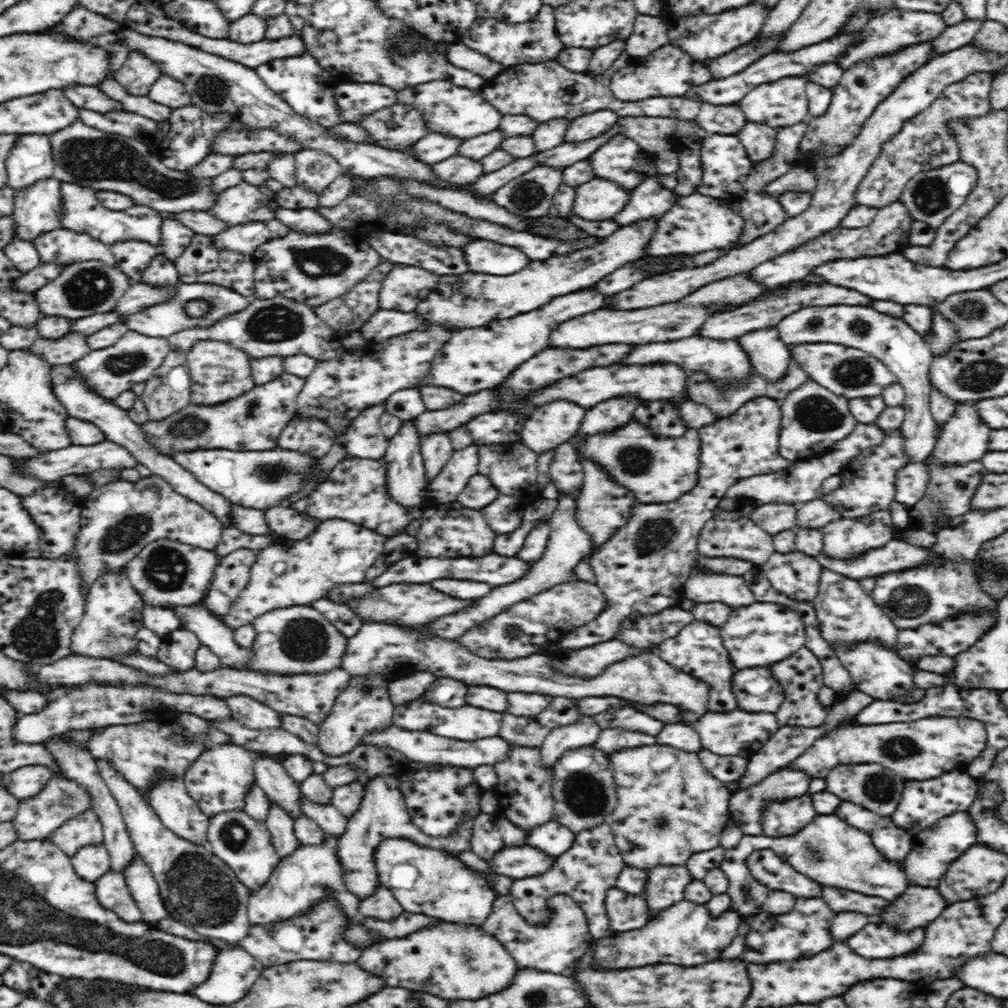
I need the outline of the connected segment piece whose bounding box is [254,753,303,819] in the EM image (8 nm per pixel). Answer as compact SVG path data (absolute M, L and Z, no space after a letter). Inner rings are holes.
M256 754L254 776L255 784L262 788L271 802L275 802L294 819L303 814L300 809L300 798L303 796L301 788L272 755Z

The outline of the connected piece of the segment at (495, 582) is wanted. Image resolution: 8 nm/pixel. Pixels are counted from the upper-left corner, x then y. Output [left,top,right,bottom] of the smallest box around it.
[368,554,532,588]

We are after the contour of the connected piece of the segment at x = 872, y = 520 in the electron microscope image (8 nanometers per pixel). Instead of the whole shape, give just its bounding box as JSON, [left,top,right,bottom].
[819,509,896,560]

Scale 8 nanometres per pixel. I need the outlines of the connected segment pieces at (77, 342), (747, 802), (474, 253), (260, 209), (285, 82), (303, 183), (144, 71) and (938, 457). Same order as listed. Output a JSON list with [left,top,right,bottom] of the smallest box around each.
[[29,332,91,365],[729,770,810,836],[464,240,530,276],[207,182,279,227],[255,52,345,129],[293,149,344,194],[112,50,162,96],[927,401,990,466]]

